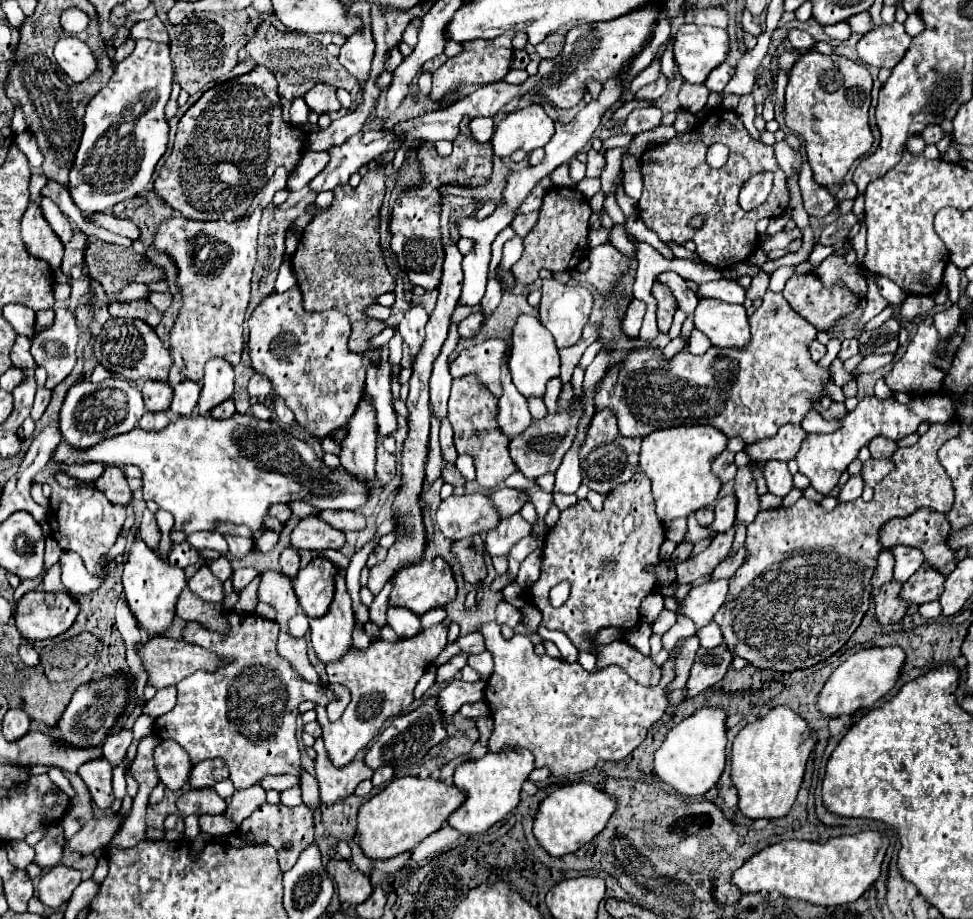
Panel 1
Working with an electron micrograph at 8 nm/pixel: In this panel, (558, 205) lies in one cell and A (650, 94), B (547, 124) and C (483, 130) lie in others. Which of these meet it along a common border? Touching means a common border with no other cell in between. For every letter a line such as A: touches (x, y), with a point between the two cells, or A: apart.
A: apart
B: apart
C: apart

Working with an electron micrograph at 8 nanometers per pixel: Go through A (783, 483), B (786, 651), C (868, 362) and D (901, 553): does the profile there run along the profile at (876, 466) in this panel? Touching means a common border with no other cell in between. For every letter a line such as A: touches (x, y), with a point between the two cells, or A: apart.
A: apart
B: touches (887, 473)
C: apart
D: apart

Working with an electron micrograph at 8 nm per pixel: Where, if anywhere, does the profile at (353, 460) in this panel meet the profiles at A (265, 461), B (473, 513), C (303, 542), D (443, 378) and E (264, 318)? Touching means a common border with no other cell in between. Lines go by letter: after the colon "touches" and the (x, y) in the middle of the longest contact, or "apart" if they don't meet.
A: touches (356, 476)
B: apart
C: apart
D: apart
E: touches (355, 409)

